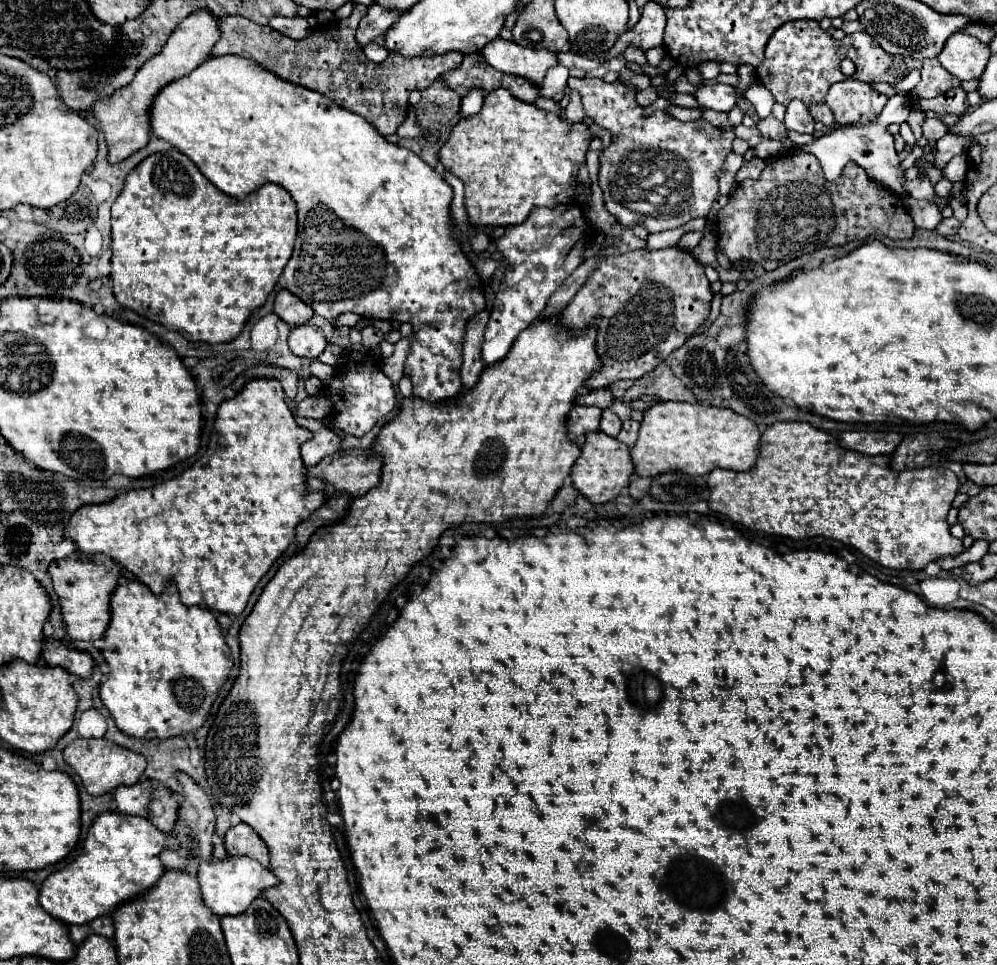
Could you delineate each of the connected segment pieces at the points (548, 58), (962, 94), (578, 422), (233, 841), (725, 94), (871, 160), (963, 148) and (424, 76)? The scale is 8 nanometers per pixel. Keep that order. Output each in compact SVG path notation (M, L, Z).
M495 38L495 42L489 42L481 52L487 58L487 64L491 64L495 70L513 76L523 76L537 86L543 82L545 72L557 66L555 52L531 50L503 38Z
M953 88L937 98L921 100L919 106L921 106L921 110L933 110L937 114L953 112L953 114L963 116L965 114L965 100L967 100L967 92L963 88Z
M575 404L569 412L569 438L581 446L585 442L585 434L587 432L597 432L599 430L599 422L601 422L601 408L593 408L593 406L581 406Z
M237 824L227 830L225 848L227 848L227 854L243 854L243 856L255 858L265 868L269 866L269 852L265 842L247 824Z
M705 84L695 92L699 106L713 108L719 112L729 112L735 106L735 90L727 84Z
M895 94L889 98L889 102L885 104L881 116L875 122L869 122L867 126L839 126L835 132L821 136L817 142L813 144L803 144L797 146L797 150L807 150L811 154L815 154L823 166L825 178L827 180L837 180L841 176L841 170L845 168L847 162L857 162L861 168L865 168L865 172L869 174L869 178L873 178L875 182L891 188L893 192L897 192L899 196L905 194L905 174L901 170L901 160L899 154L893 146L893 136L887 134L887 126L899 120L907 120L911 112L911 104L909 98L905 94Z
M947 132L935 144L933 164L937 168L945 168L951 158L955 158L955 156L967 156L971 144L973 144L973 134L951 134L951 132Z
M355 4L349 18L327 26L321 24L319 28L313 28L307 38L301 40L293 40L269 26L255 24L243 16L225 16L223 20L219 20L221 40L213 46L211 56L239 54L243 58L259 62L263 68L275 72L279 78L299 86L307 86L309 90L317 90L339 106L361 114L377 128L381 136L389 136L407 118L409 92L425 90L427 86L431 86L441 74L459 66L463 54L455 50L419 58L389 54L385 62L375 64L363 54L359 42L355 40L355 30L365 14L367 6Z

